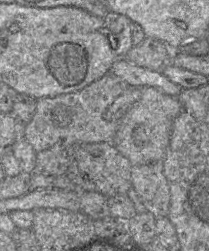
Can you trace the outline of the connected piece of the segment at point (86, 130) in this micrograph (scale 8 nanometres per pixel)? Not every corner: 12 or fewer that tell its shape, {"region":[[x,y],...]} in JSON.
{"region":[[108,73],[78,92],[37,99],[23,137],[112,143],[105,113],[129,87]]}

